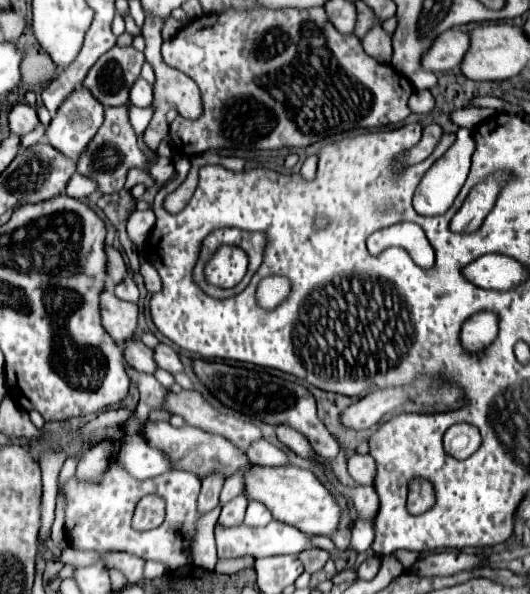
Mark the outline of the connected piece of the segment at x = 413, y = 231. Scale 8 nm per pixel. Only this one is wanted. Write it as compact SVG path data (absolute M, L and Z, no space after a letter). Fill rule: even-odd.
M399 222L385 230L377 230L367 238L367 250L371 254L381 254L389 246L404 248L412 260L424 270L435 265L435 252L425 232L413 222Z

